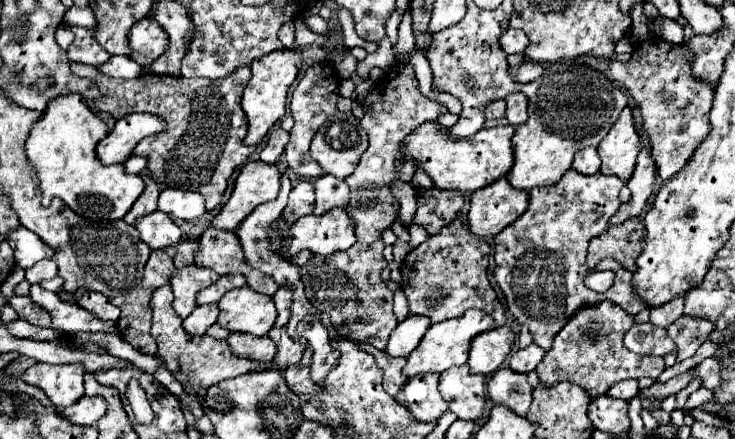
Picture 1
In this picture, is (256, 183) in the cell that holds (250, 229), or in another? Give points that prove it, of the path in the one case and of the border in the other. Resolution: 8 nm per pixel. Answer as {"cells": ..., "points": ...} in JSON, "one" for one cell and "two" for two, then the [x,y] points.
{"cells":"two","points":[[235,232],[257,206],[270,202],[279,195],[282,173]]}

